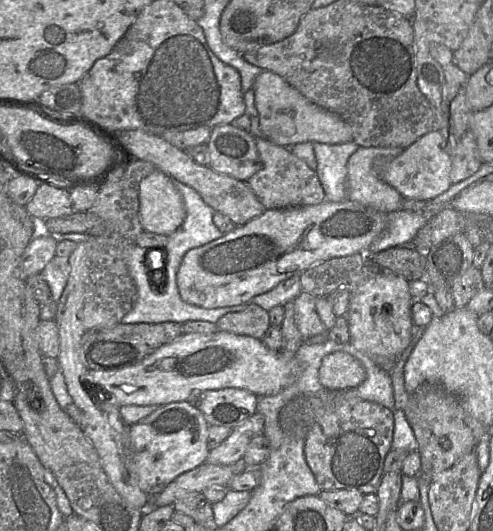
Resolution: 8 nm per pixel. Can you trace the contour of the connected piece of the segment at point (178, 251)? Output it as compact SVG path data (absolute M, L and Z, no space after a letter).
M173 180L173 182L182 196L186 216L182 225L168 236L167 245L159 249L163 253L150 255L148 249L136 244L130 244L123 249L123 258L137 288L137 299L133 308L121 319L122 324L155 324L162 322L183 324L187 321L216 323L222 316L228 313L241 312L250 305L250 303L246 303L230 307L206 309L186 303L180 297L177 287L177 272L184 255L193 248L201 247L221 238L224 234L213 222L214 209L208 206L193 188L177 180Z

